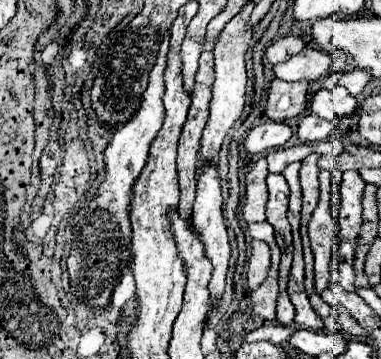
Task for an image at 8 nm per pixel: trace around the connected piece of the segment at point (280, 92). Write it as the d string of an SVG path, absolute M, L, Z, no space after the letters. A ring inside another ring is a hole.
M272 80L268 88L266 116L274 122L294 118L306 110L306 96L308 96L308 80L300 82Z

